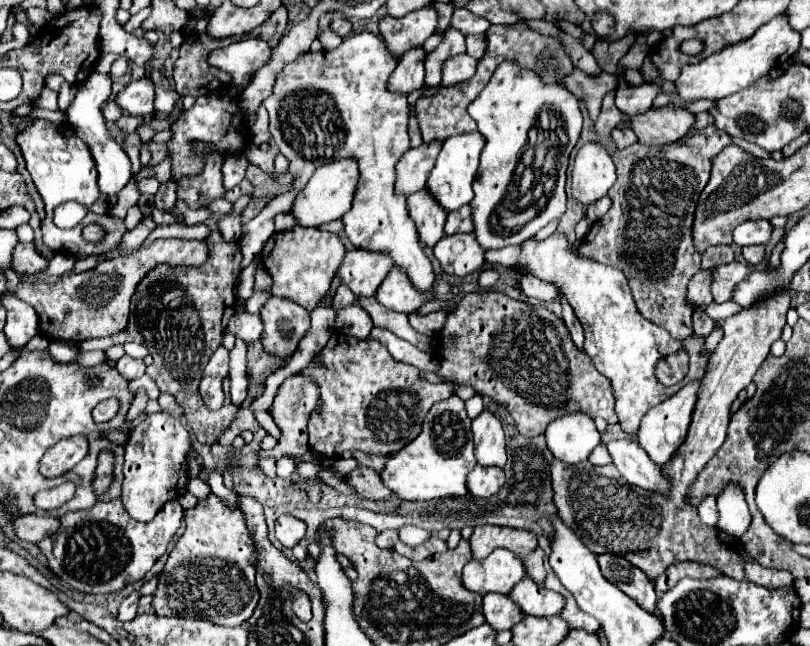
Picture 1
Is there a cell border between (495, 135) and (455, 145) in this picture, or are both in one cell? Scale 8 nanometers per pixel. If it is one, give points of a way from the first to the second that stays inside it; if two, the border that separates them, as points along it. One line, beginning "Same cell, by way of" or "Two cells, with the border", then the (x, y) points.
Two cells, with the border (470, 205), (470, 202), (474, 199), (472, 184), (480, 167), (480, 154), (486, 145), (484, 135), (477, 131)

